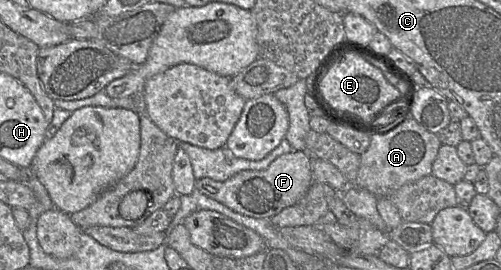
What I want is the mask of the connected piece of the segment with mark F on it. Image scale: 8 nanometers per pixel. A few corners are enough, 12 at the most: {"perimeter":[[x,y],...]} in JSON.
{"perimeter":[[292,151],[265,170],[196,189],[237,213],[271,219],[312,182],[312,157]]}

